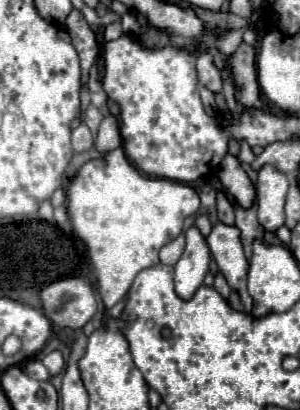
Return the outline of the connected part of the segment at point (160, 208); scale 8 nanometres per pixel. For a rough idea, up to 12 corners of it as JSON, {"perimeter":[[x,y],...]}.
{"perimeter":[[123,148],[67,186],[107,310],[199,210]]}

